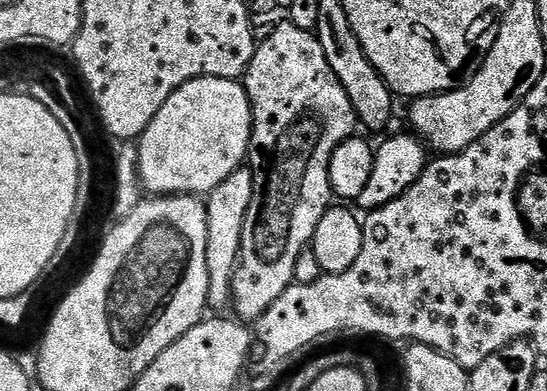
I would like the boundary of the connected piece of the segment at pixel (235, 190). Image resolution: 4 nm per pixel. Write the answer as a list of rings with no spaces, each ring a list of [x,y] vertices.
[[[241,166],[214,190],[207,193],[206,210],[206,274],[210,274],[208,308],[229,307],[232,298],[232,275],[236,269],[236,259],[242,242],[242,222],[246,222],[246,210],[250,210],[250,198],[254,198],[254,178],[252,169]]]

